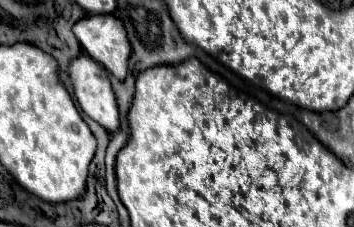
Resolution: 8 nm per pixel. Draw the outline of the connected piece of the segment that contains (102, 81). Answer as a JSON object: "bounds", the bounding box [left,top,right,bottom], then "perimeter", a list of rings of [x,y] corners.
{"bounds":[69,54,119,132],"perimeter":[[[81,54],[71,60],[69,76],[75,86],[75,98],[79,96],[77,102],[81,110],[97,124],[107,128],[107,132],[119,130],[117,100],[107,70],[87,54]]]}

